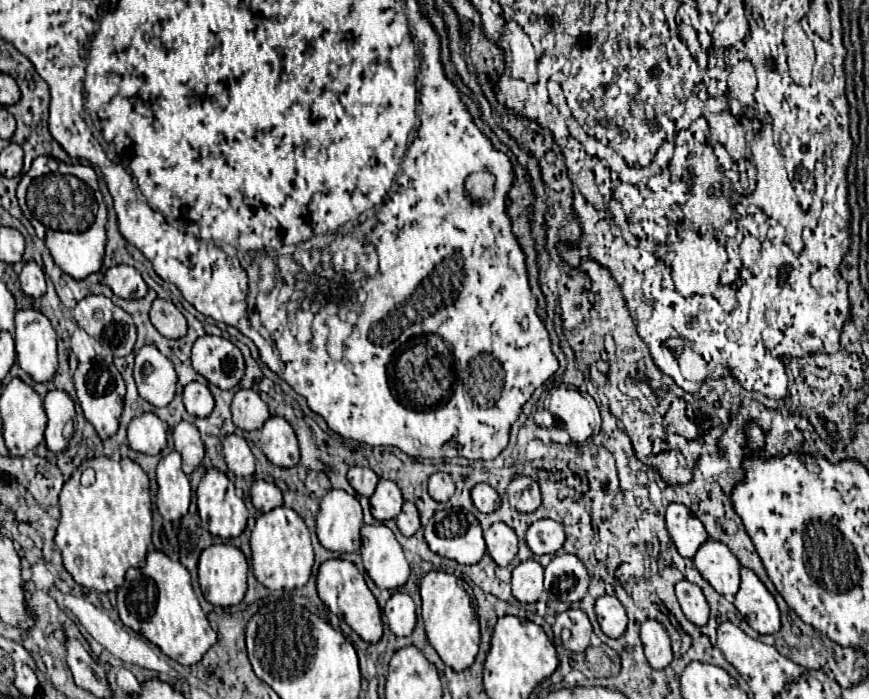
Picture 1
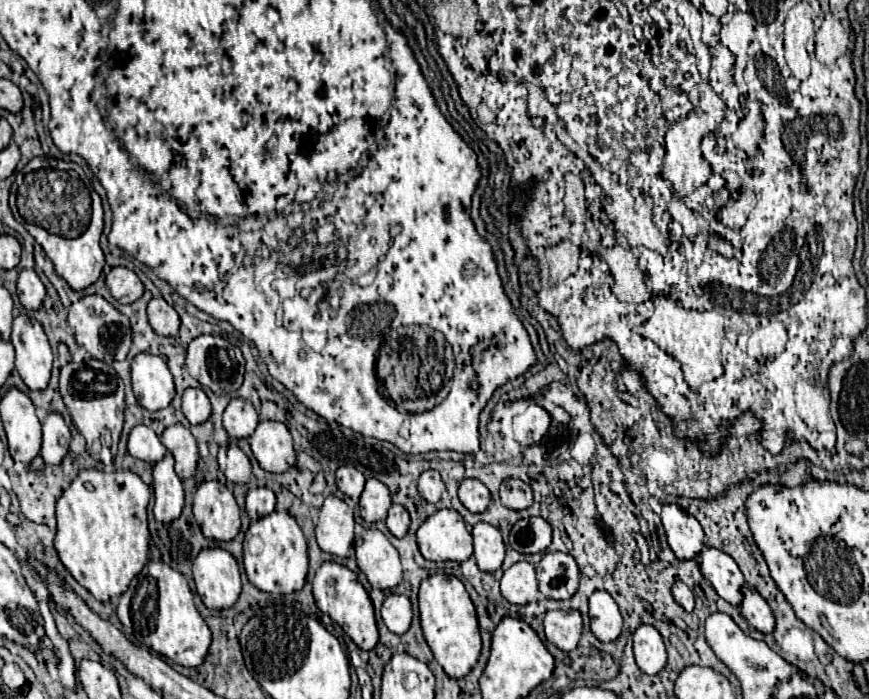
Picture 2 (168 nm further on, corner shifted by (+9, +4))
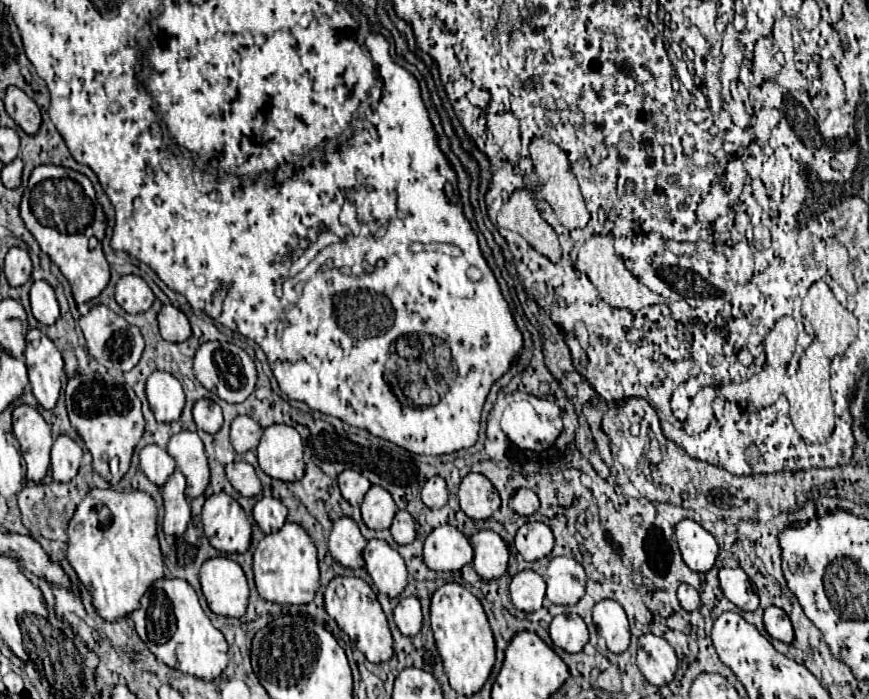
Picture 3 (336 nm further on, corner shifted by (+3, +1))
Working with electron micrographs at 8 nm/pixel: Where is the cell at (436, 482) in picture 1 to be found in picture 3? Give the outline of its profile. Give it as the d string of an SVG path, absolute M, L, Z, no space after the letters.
M432 476L430 480L426 480L424 488L422 488L422 502L428 508L442 508L448 502L448 488L446 482L440 476Z

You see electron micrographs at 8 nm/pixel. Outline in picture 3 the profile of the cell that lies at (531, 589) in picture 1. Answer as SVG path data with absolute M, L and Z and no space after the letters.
M522 570L520 574L512 576L510 596L518 610L534 612L542 608L544 592L546 592L546 582L534 570Z

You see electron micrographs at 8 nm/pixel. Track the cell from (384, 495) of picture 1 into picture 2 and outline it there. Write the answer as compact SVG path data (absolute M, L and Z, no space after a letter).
M366 479L366 487L360 495L360 515L368 523L376 523L386 519L386 513L390 509L390 491L384 483L378 479Z

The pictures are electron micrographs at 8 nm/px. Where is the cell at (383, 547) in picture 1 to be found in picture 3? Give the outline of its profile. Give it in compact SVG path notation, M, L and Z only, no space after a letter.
M368 540L364 548L364 562L378 592L384 592L394 598L406 588L408 576L404 558L386 540Z

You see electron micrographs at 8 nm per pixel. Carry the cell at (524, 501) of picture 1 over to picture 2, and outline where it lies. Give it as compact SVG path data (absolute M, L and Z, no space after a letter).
M506 479L500 487L500 499L508 509L528 509L532 505L532 487L520 479Z

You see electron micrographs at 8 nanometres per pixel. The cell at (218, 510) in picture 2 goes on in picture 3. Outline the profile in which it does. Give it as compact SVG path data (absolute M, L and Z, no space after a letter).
M226 492L206 498L202 508L204 534L220 552L246 552L250 546L250 522L242 506Z

